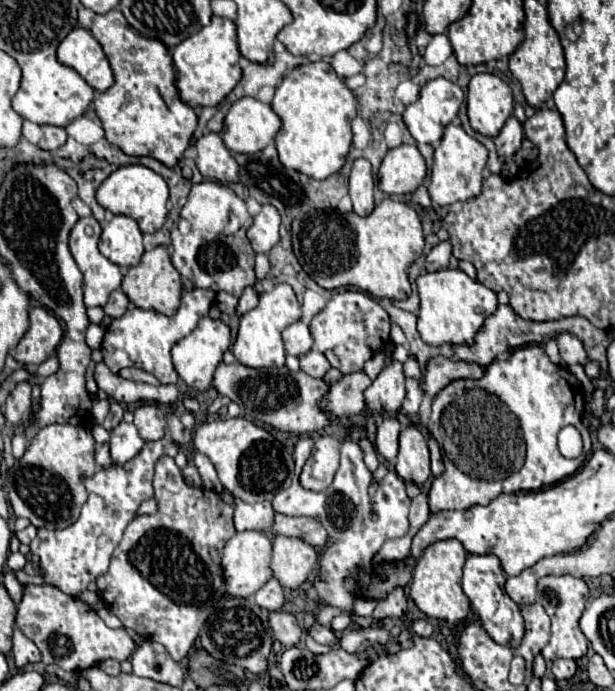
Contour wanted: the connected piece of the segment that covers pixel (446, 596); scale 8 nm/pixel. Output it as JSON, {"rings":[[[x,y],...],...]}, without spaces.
{"rings":[[[444,539],[428,545],[422,557],[416,561],[414,577],[410,583],[410,597],[428,617],[444,619],[448,623],[460,623],[470,611],[470,599],[462,591],[462,567],[466,563],[466,549],[456,539]]]}

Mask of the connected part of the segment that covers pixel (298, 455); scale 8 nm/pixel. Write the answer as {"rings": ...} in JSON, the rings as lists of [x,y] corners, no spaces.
{"rings":[[[302,437],[302,439],[296,443],[296,447],[294,447],[296,475],[300,473],[300,469],[302,469],[302,465],[304,465],[304,461],[310,457],[310,453],[312,453],[312,447],[314,447],[314,441],[312,441],[310,437]]]}

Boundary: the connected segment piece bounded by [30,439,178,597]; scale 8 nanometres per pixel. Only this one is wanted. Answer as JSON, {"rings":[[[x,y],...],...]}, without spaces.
{"rings":[[[168,439],[146,443],[140,453],[126,463],[112,463],[110,467],[96,467],[92,477],[84,477],[84,487],[88,491],[88,501],[82,507],[80,519],[62,529],[50,531],[40,529],[36,539],[30,543],[30,553],[38,557],[38,567],[48,585],[58,587],[62,593],[78,597],[88,583],[106,575],[114,547],[120,543],[126,525],[136,517],[138,507],[154,495],[152,479],[154,465],[160,457],[176,457],[178,445]]]}

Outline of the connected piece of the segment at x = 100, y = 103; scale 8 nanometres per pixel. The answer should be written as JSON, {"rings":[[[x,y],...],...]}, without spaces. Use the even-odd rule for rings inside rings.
{"rings":[[[118,9],[96,15],[90,31],[102,45],[116,79],[108,91],[94,99],[106,139],[126,155],[150,155],[174,167],[186,151],[198,119],[192,107],[178,97],[170,51],[162,41],[138,35]]]}

